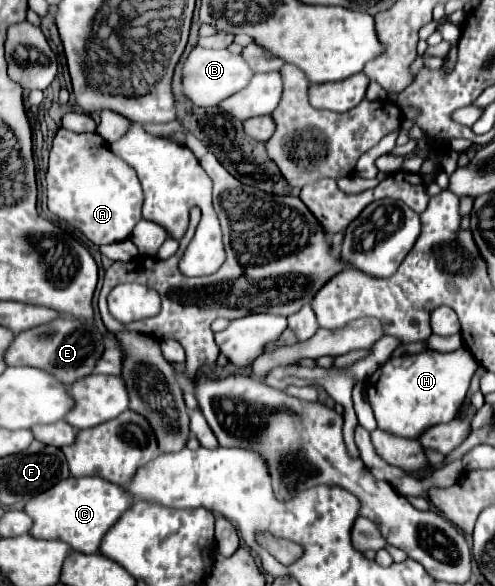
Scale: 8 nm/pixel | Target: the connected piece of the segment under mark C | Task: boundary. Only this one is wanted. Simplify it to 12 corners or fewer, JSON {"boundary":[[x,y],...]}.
{"boundary":[[69,477],[31,497],[29,535],[99,551],[123,487]]}

